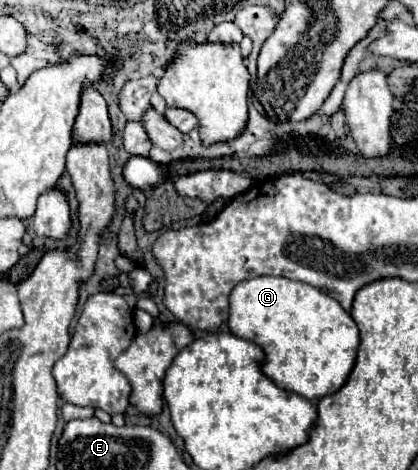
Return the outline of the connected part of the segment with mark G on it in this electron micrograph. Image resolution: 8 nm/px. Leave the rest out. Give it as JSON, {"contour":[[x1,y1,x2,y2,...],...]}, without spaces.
{"contour":[[254,277,238,283,230,295,228,325,234,335,254,341,264,349,266,359,262,363,262,371,276,385,292,393,298,393,306,399,320,399,336,393,346,383,360,345,358,325,334,297,330,297,326,291,318,287,312,287,302,281,292,281,286,277]]}

